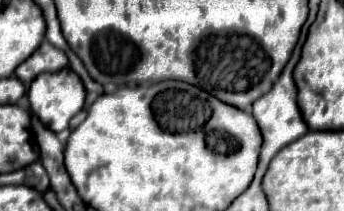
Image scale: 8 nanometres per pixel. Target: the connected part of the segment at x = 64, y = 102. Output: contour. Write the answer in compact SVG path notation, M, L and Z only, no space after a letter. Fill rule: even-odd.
M64 67L56 73L42 73L28 89L30 111L54 133L68 127L70 119L84 105L84 87L78 75Z

